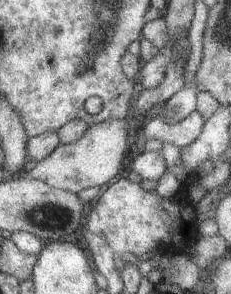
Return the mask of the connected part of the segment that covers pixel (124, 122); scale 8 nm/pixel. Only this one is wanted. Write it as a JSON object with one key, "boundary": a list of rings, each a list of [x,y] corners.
{"boundary":[[[127,118],[106,119],[104,123],[92,125],[76,142],[58,145],[46,159],[38,162],[32,171],[24,172],[24,177],[76,194],[93,186],[102,188],[109,185],[122,171],[122,163],[128,154],[128,130],[131,126],[133,123]]]}

